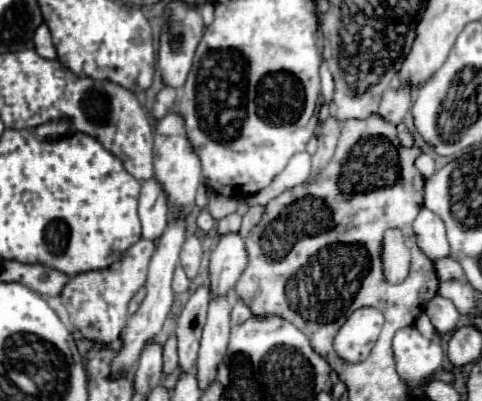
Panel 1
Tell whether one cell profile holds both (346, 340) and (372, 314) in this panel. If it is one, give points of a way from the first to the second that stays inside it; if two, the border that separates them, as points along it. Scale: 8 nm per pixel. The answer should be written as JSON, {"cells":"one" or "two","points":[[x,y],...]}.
{"cells":"one","points":[[359,328]]}

